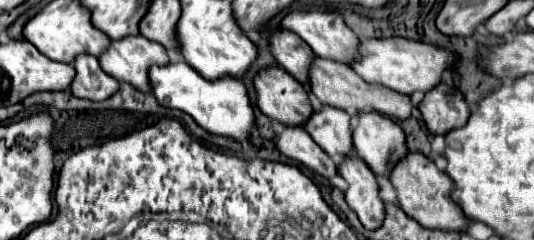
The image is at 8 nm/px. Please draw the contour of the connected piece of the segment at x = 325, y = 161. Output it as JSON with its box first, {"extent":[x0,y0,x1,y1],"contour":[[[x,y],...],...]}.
{"extent":[274,126,336,178],"contour":[[[284,126],[284,130],[276,134],[274,144],[284,156],[316,170],[324,178],[336,174],[336,164],[332,158],[306,134],[302,126]]]}

